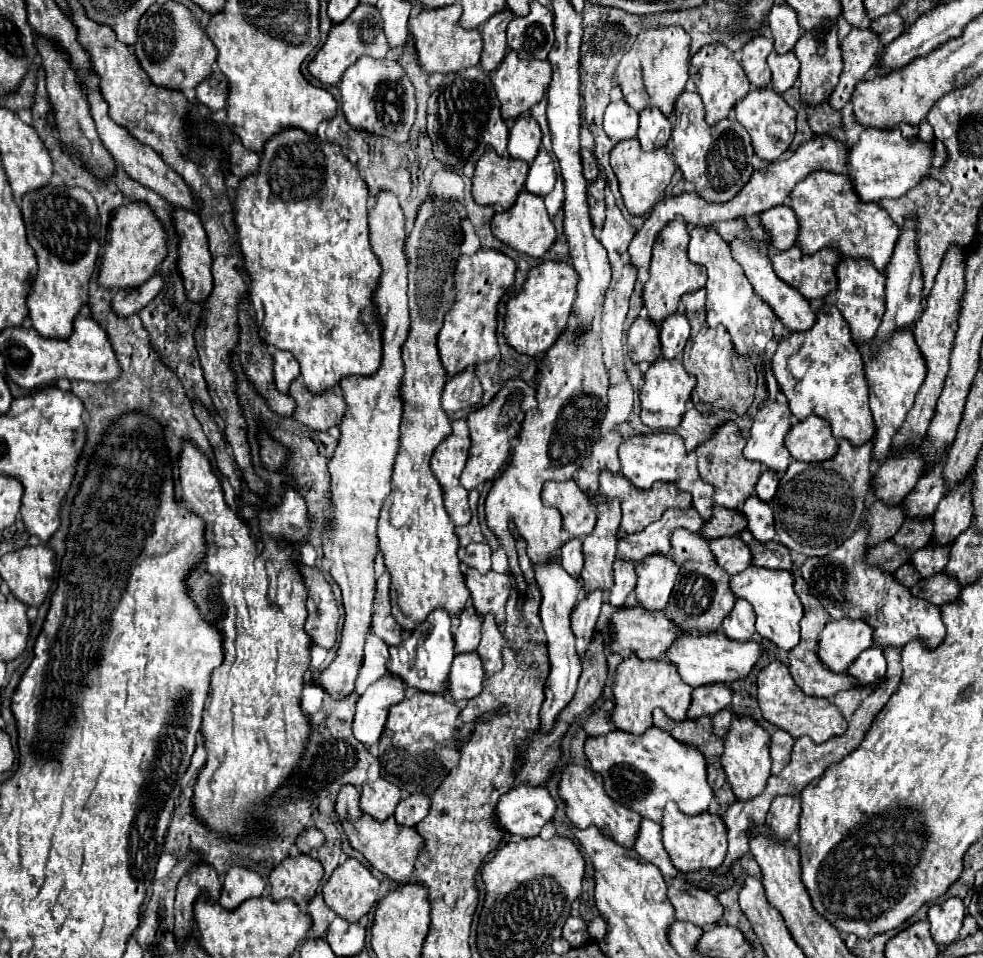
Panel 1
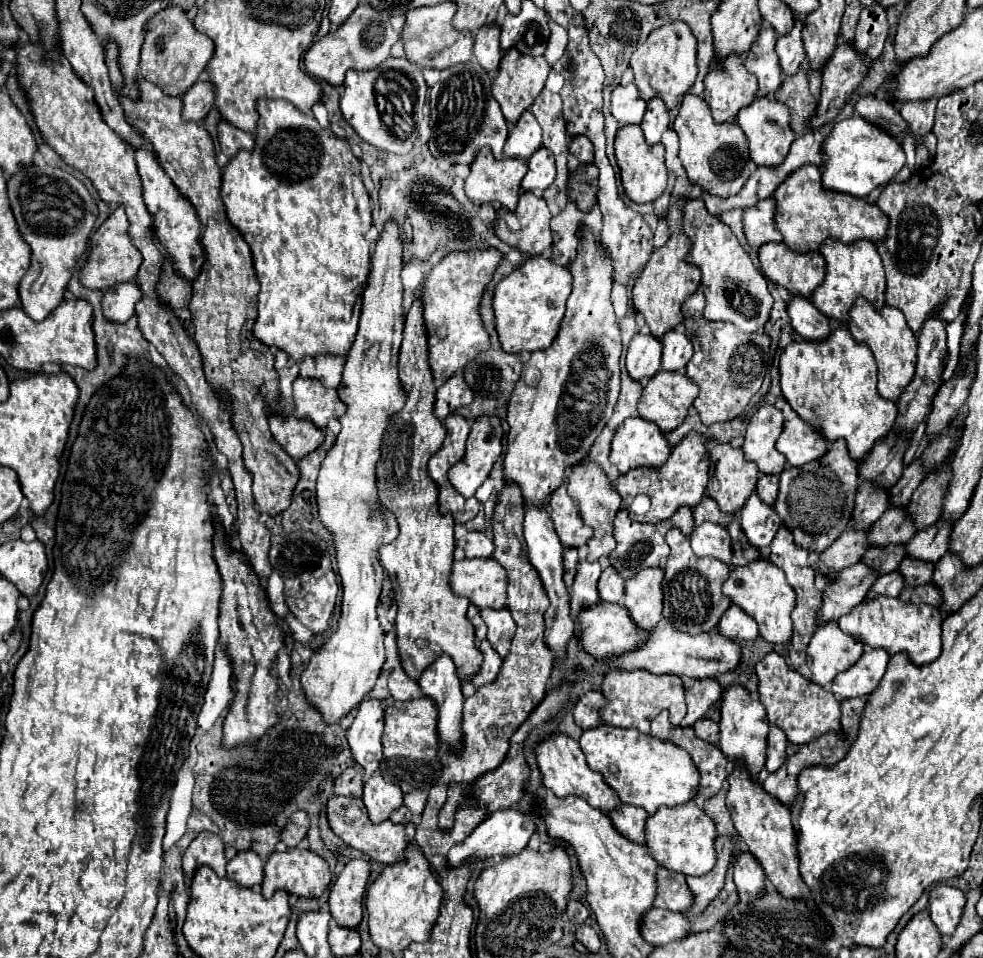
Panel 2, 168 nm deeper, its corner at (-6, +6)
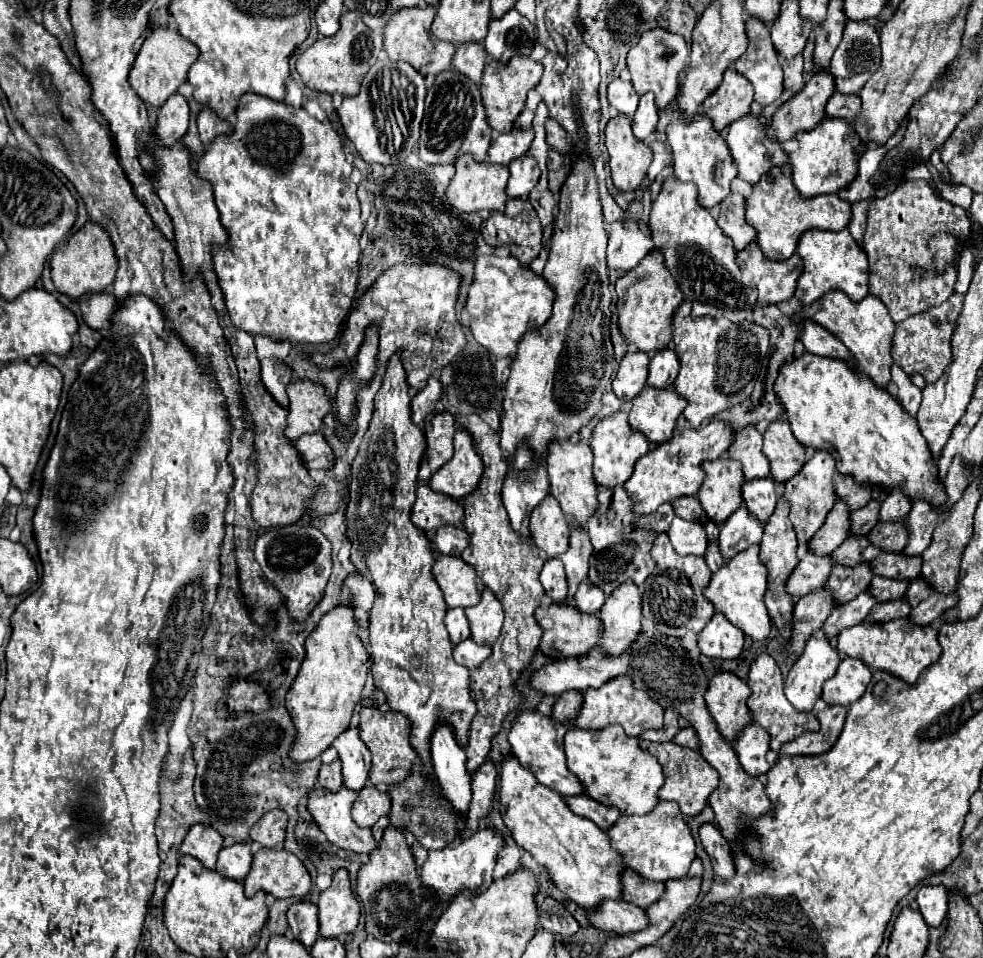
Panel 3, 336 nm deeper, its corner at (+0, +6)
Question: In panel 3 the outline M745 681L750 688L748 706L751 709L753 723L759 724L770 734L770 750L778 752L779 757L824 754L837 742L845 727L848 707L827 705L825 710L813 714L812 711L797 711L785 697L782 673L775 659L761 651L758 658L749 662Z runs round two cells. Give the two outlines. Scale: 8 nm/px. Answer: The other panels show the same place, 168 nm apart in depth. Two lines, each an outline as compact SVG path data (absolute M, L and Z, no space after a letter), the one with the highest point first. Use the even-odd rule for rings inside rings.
M761 651L758 658L754 658L754 660L749 662L746 675L748 674L749 678L745 676L745 681L750 688L748 706L751 709L753 723L759 724L760 727L765 728L766 732L770 734L770 750L778 752L783 744L791 742L791 740L802 736L805 732L819 731L819 717L813 714L812 711L797 711L785 697L781 670L771 655Z
M827 705L825 710L817 712L820 729L817 732L805 732L802 736L787 742L778 750L779 757L824 754L837 742L845 727L848 707Z

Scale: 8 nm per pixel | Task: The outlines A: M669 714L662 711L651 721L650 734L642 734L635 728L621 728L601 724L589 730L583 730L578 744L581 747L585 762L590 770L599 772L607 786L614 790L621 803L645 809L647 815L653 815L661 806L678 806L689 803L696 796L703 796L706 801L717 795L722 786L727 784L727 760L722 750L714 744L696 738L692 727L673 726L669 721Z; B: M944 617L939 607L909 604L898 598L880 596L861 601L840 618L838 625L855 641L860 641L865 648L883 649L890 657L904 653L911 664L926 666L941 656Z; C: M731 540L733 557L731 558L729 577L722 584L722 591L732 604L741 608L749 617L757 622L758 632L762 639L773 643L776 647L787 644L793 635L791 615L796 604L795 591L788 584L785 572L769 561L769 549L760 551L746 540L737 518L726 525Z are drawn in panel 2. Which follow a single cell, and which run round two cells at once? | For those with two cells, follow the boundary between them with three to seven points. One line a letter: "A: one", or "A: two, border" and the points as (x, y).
A: two, border (650, 735), (670, 741), (688, 754), (699, 777), (695, 796)
B: one
C: two, border (760, 551), (754, 560), (731, 568)

